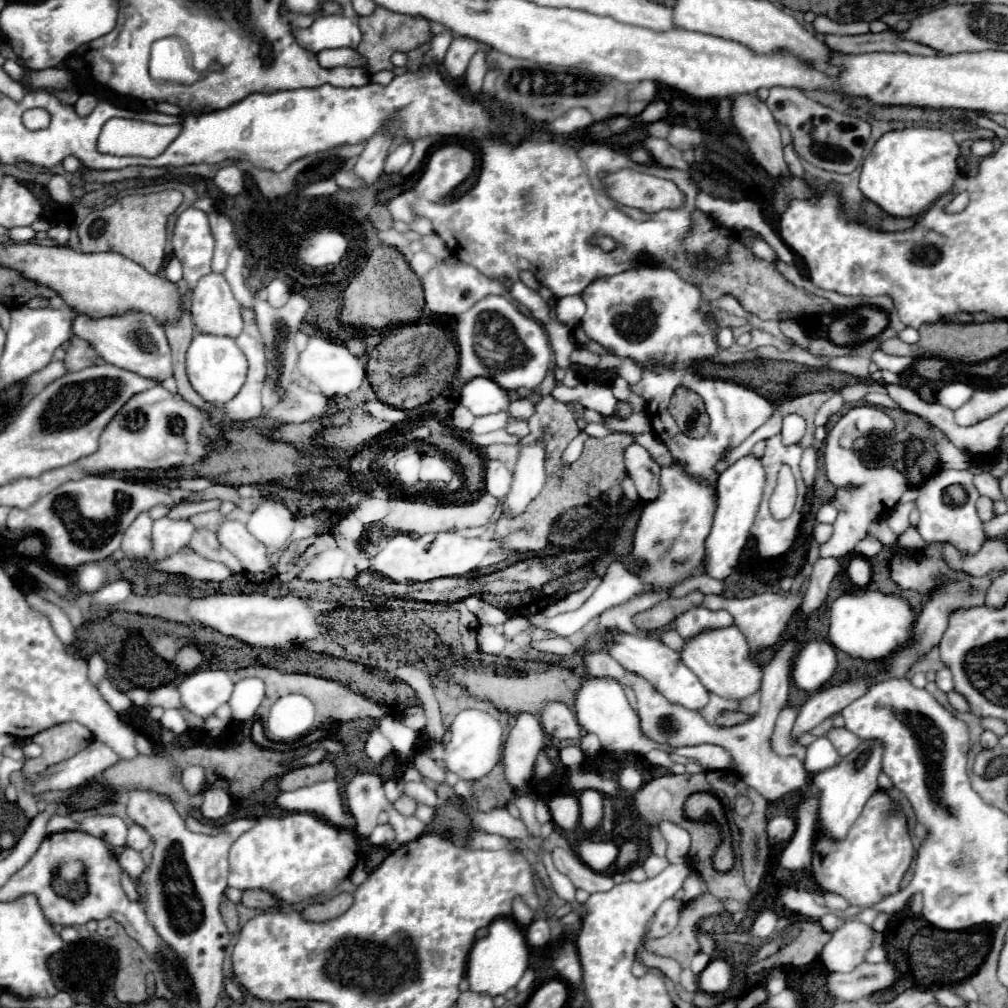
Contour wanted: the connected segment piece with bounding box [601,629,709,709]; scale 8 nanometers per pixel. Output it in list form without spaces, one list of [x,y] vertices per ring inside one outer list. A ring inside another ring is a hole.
[[[605,629],[601,635],[601,647],[627,671],[645,677],[657,691],[661,691],[671,703],[683,705],[687,709],[701,709],[709,703],[709,691],[701,685],[697,675],[681,661],[679,653],[669,649],[665,643],[651,637],[635,637],[619,629]]]

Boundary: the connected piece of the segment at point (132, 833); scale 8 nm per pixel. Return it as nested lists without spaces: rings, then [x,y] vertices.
[[[131,825],[129,827],[129,837],[127,837],[127,845],[135,851],[143,851],[145,847],[149,847],[151,839],[147,835],[147,831],[143,827],[137,827],[137,825]]]

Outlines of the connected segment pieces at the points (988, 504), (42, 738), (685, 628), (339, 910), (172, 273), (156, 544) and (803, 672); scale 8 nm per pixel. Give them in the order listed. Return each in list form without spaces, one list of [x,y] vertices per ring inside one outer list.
[[[979,497],[979,499],[977,499],[977,513],[979,513],[979,517],[981,517],[983,521],[993,519],[993,517],[995,517],[995,515],[993,515],[993,501],[987,499],[987,497]]]
[[[71,721],[71,723],[49,727],[31,737],[33,743],[43,747],[43,753],[35,759],[27,759],[23,765],[23,771],[29,775],[39,775],[47,767],[77,755],[81,749],[85,749],[91,743],[91,739],[93,739],[91,731],[81,723]]]
[[[701,605],[683,611],[675,619],[675,629],[683,639],[691,639],[697,631],[705,631],[705,627],[729,627],[733,625],[733,617],[727,611],[709,611]]]
[[[339,893],[325,903],[311,903],[303,909],[303,919],[305,921],[331,921],[339,915],[343,915],[349,907],[353,905],[353,895],[351,893]]]
[[[173,257],[173,259],[167,263],[167,267],[165,267],[165,277],[167,277],[169,281],[175,281],[175,283],[179,283],[179,281],[183,279],[183,265],[181,265],[179,259]]]
[[[159,519],[153,523],[153,557],[157,561],[167,559],[171,555],[175,555],[183,545],[189,543],[189,537],[193,535],[195,525],[189,519]]]
[[[807,641],[793,663],[791,679],[803,691],[821,689],[837,671],[835,647],[825,641]]]

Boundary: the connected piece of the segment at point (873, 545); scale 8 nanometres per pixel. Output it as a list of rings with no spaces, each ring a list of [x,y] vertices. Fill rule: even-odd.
[[[863,539],[861,543],[857,543],[857,547],[855,547],[855,553],[857,555],[863,555],[863,557],[873,557],[873,555],[877,555],[879,551],[881,551],[881,543],[877,541],[877,539]]]

